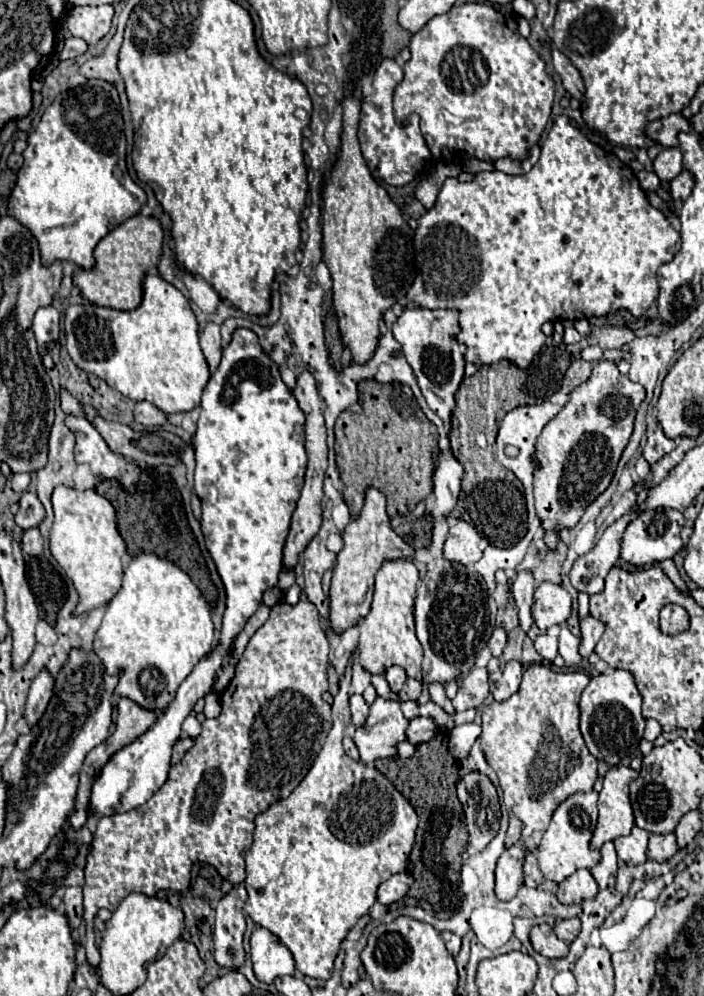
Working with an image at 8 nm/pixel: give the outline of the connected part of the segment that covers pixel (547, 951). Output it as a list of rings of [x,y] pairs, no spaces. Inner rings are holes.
[[[538,924],[532,928],[530,932],[530,942],[534,946],[534,950],[546,958],[564,958],[568,956],[568,944],[562,942],[552,926],[548,924]]]

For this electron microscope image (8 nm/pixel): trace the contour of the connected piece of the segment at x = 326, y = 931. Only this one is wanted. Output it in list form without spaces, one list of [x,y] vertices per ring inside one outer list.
[[[358,650],[352,654],[346,672],[340,682],[340,690],[332,702],[332,730],[316,756],[312,768],[296,790],[272,804],[264,814],[256,816],[254,844],[246,850],[246,880],[248,900],[244,912],[258,924],[274,932],[292,952],[296,970],[310,978],[328,980],[334,972],[334,960],[342,940],[360,916],[368,914],[376,902],[378,886],[398,872],[406,872],[410,850],[414,844],[414,832],[418,816],[404,796],[374,768],[354,762],[342,748],[344,728],[350,724],[350,674],[352,662]]]

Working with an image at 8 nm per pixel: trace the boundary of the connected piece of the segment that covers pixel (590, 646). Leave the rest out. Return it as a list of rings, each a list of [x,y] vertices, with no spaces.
[[[588,614],[588,616],[582,618],[580,628],[582,628],[580,654],[582,654],[584,658],[588,658],[588,656],[594,652],[594,646],[596,646],[596,642],[600,640],[600,636],[602,636],[602,632],[604,632],[604,624]]]

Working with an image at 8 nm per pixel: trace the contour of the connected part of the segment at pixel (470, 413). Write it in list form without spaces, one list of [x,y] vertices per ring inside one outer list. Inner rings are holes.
[[[544,346],[526,370],[518,368],[510,360],[502,360],[498,364],[485,365],[472,376],[462,380],[455,394],[456,406],[452,411],[449,432],[452,453],[464,464],[461,491],[466,494],[474,492],[478,488],[478,480],[486,480],[486,476],[490,476],[498,468],[496,458],[490,456],[490,448],[494,448],[496,432],[502,416],[510,408],[516,408],[518,404],[542,404],[542,400],[548,400],[550,394],[554,394],[560,388],[568,366],[570,366],[568,350],[560,346]],[[490,370],[494,372],[492,378],[490,378]],[[480,434],[486,436],[486,444],[488,444],[486,448],[482,448],[476,440]]]

